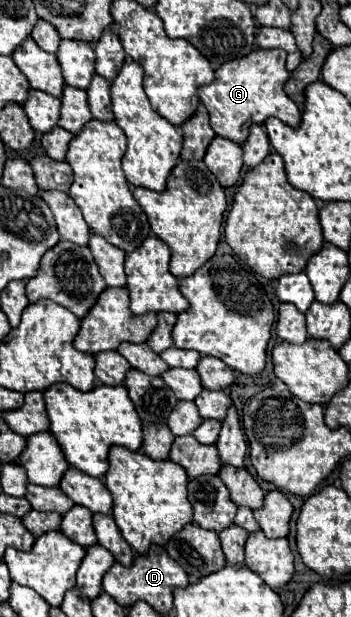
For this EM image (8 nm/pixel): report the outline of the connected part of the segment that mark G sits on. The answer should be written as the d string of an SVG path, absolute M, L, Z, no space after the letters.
M254 49L250 55L232 59L216 69L216 81L202 87L200 101L210 113L210 125L216 135L244 145L252 125L262 125L266 119L276 117L290 127L298 127L302 113L298 105L284 93L284 85L290 73L286 69L286 57L280 49Z

